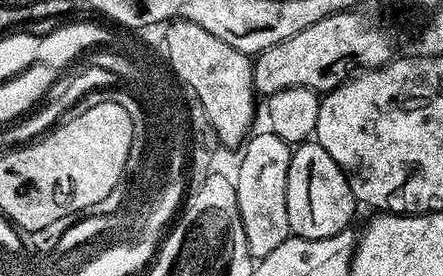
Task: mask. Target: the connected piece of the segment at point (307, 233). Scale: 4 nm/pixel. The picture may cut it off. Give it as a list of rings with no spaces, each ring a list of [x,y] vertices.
[[[305,141],[293,150],[290,173],[286,181],[286,209],[290,213],[292,235],[301,239],[334,237],[334,233],[349,230],[351,223],[348,222],[351,221],[352,214],[358,210],[358,204],[348,184],[348,176],[334,161],[334,157],[330,157],[330,153],[326,153],[326,149],[322,149],[320,143]]]

